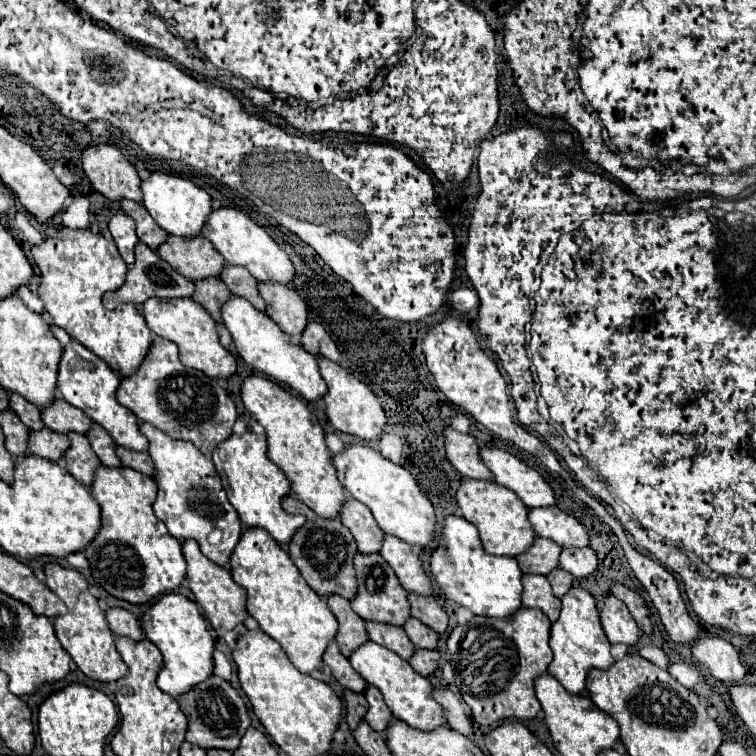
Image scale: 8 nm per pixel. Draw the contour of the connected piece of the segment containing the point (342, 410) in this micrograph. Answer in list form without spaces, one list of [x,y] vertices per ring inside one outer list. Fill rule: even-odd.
[[[320,358],[318,364],[320,364],[320,374],[328,384],[328,394],[324,396],[324,402],[326,402],[326,414],[330,418],[330,424],[338,432],[358,436],[366,442],[378,440],[386,426],[386,414],[384,414],[378,398],[370,392],[370,388],[366,384],[362,384],[358,378],[354,378],[344,366],[334,364],[326,358]]]

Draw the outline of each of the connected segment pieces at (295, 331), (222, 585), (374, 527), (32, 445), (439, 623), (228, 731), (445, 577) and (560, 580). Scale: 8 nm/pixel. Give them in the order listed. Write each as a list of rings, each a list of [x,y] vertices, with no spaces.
[[[260,282],[260,296],[266,300],[266,314],[288,334],[300,338],[308,326],[308,310],[304,300],[282,284]]]
[[[188,540],[184,542],[182,546],[184,550],[184,556],[186,556],[186,562],[188,562],[188,584],[190,584],[190,590],[194,592],[194,598],[196,602],[202,606],[204,610],[204,616],[210,620],[212,628],[222,636],[230,630],[234,630],[238,624],[242,624],[248,616],[248,610],[246,610],[246,592],[242,586],[236,586],[236,582],[232,580],[232,574],[218,566],[218,564],[212,564],[198,548],[196,540]]]
[[[348,500],[342,508],[340,522],[352,532],[358,544],[360,554],[380,552],[380,544],[384,540],[382,528],[376,524],[372,512],[358,500]]]
[[[48,428],[40,432],[30,432],[28,450],[32,456],[44,456],[46,460],[58,462],[64,456],[64,448],[68,448],[68,436],[52,432]]]
[[[408,594],[408,598],[410,598],[414,618],[424,622],[426,626],[436,630],[438,634],[446,632],[446,628],[448,628],[448,612],[444,610],[444,606],[438,600],[432,600],[430,596],[424,598],[424,596],[414,596],[414,594]]]
[[[210,676],[206,682],[194,686],[186,694],[182,694],[178,698],[178,704],[180,704],[180,710],[188,718],[186,740],[204,750],[222,748],[222,750],[234,752],[240,746],[240,740],[250,726],[250,716],[248,716],[242,696],[226,680],[222,680],[218,676]]]
[[[448,516],[444,520],[444,528],[440,532],[438,548],[430,558],[432,578],[444,596],[474,614],[488,618],[510,618],[516,610],[520,610],[522,602],[522,572],[518,568],[516,558],[508,556],[490,556],[484,552],[482,542],[478,538],[478,530],[474,524],[460,516]]]
[[[562,568],[552,570],[546,578],[552,584],[552,590],[554,590],[556,598],[564,598],[568,594],[568,588],[572,588],[572,582],[574,582],[574,578],[568,572],[564,572]]]

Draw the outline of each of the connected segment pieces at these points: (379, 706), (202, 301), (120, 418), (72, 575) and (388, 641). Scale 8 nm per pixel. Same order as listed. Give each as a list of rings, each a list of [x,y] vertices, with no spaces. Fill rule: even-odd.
[[[368,686],[368,690],[366,690],[366,700],[368,700],[368,706],[370,706],[370,710],[368,710],[368,714],[366,714],[366,722],[376,730],[376,732],[384,732],[388,726],[390,726],[390,722],[392,722],[392,712],[390,712],[390,708],[384,704],[384,700],[382,700],[382,696],[380,696],[380,690],[378,688],[374,688],[374,686]]]
[[[206,278],[196,282],[196,292],[192,300],[196,300],[200,306],[208,310],[208,314],[216,320],[216,324],[222,324],[220,308],[232,298],[232,292],[220,278]]]
[[[72,340],[64,346],[64,354],[60,360],[60,372],[58,372],[58,392],[60,396],[70,402],[72,406],[80,408],[88,418],[92,418],[96,424],[108,430],[108,434],[114,438],[118,446],[124,446],[128,450],[146,452],[148,440],[138,430],[138,418],[124,406],[116,402],[116,390],[120,386],[122,376],[116,374],[104,360],[94,356],[86,346],[82,346],[78,340]]]
[[[58,564],[46,566],[46,586],[66,604],[68,612],[64,616],[58,616],[54,620],[56,636],[62,644],[62,648],[72,656],[76,666],[92,680],[98,682],[116,682],[128,674],[128,666],[120,658],[116,650],[116,636],[108,626],[108,620],[104,612],[98,606],[98,600],[90,596],[86,578],[72,568],[64,568]]]
[[[366,622],[366,626],[368,626],[366,630],[368,630],[368,636],[372,642],[376,642],[384,648],[390,648],[404,660],[410,660],[410,656],[414,654],[416,648],[400,626],[388,626],[388,624],[378,624],[378,622]]]

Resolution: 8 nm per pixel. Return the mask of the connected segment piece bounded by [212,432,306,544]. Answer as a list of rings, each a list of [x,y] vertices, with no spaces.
[[[246,432],[244,436],[232,434],[228,440],[218,444],[212,460],[228,492],[228,500],[240,516],[240,522],[248,528],[264,528],[278,544],[290,544],[306,518],[284,512],[282,498],[290,494],[290,482],[286,480],[286,474],[268,460],[266,450],[266,436],[258,436],[254,432]]]

